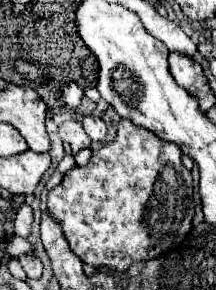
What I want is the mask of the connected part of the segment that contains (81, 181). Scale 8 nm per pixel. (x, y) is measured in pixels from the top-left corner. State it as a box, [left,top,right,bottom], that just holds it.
[46,118,194,270]

